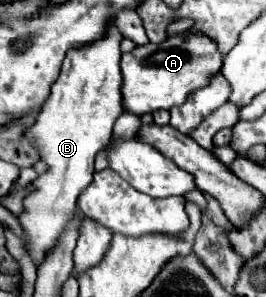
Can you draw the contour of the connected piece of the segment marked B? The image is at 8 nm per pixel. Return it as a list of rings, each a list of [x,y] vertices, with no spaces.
[[[112,18],[108,28],[106,28],[104,38],[94,40],[92,44],[86,44],[84,48],[68,50],[66,58],[64,58],[64,64],[62,64],[60,78],[54,82],[52,92],[50,92],[48,100],[44,102],[42,112],[36,118],[36,124],[28,130],[28,136],[40,148],[42,160],[48,164],[46,174],[38,176],[38,180],[32,182],[36,186],[36,192],[32,192],[30,196],[24,198],[24,212],[18,216],[20,224],[26,230],[26,236],[30,240],[28,252],[30,252],[30,256],[32,256],[36,266],[42,262],[46,250],[56,244],[56,240],[62,234],[64,226],[78,214],[76,200],[78,200],[78,194],[92,182],[94,158],[108,144],[108,140],[112,136],[112,126],[114,126],[116,118],[124,112],[122,94],[120,94],[120,84],[122,84],[120,40],[122,40],[122,36],[120,36],[120,32],[116,32],[114,18]]]

